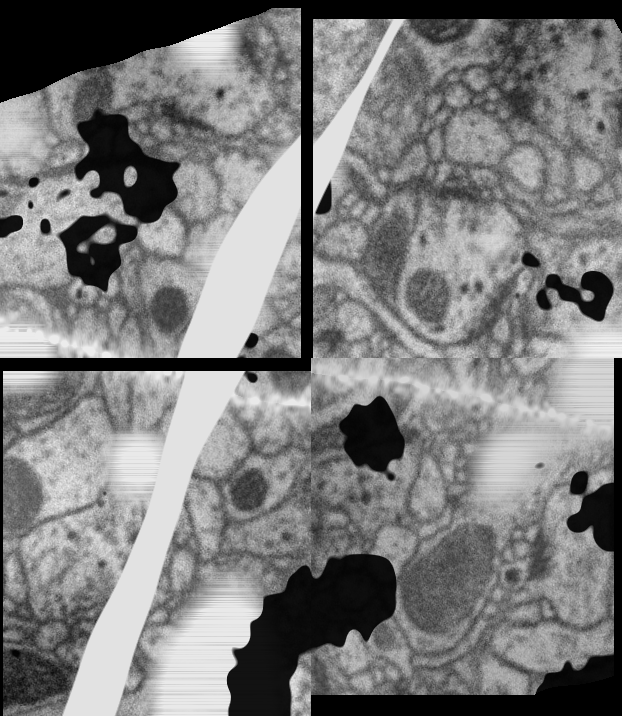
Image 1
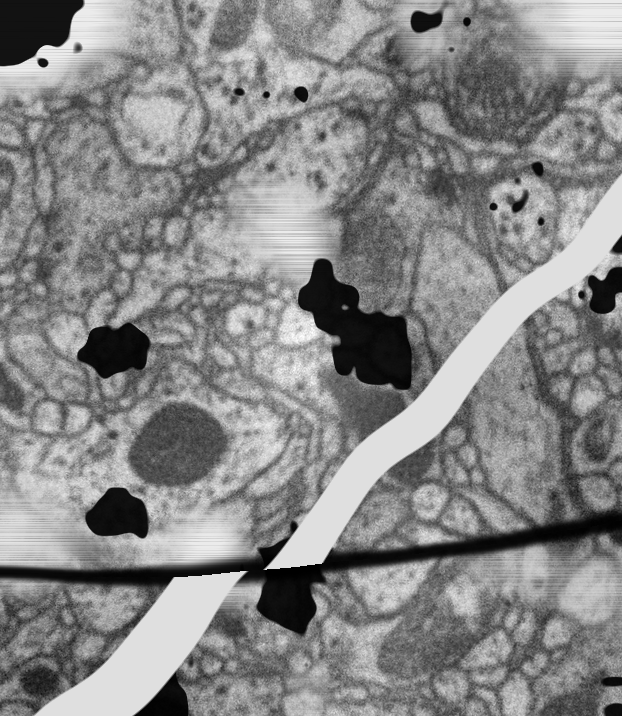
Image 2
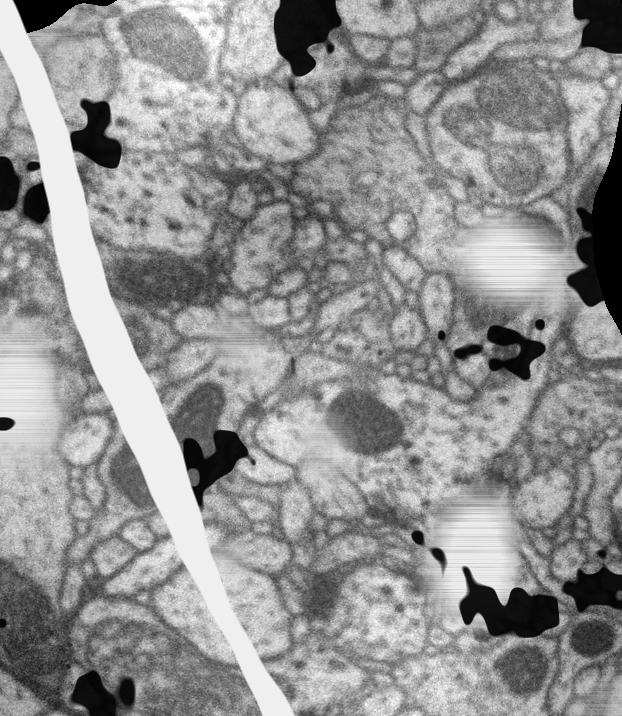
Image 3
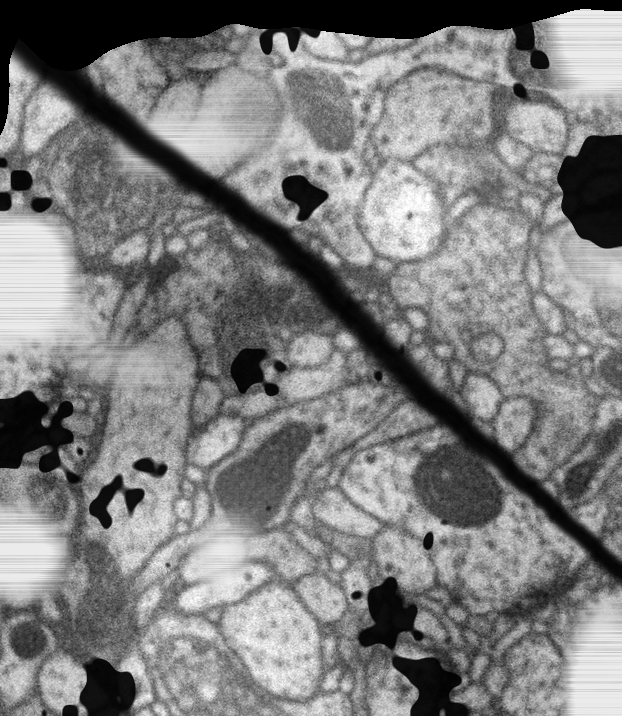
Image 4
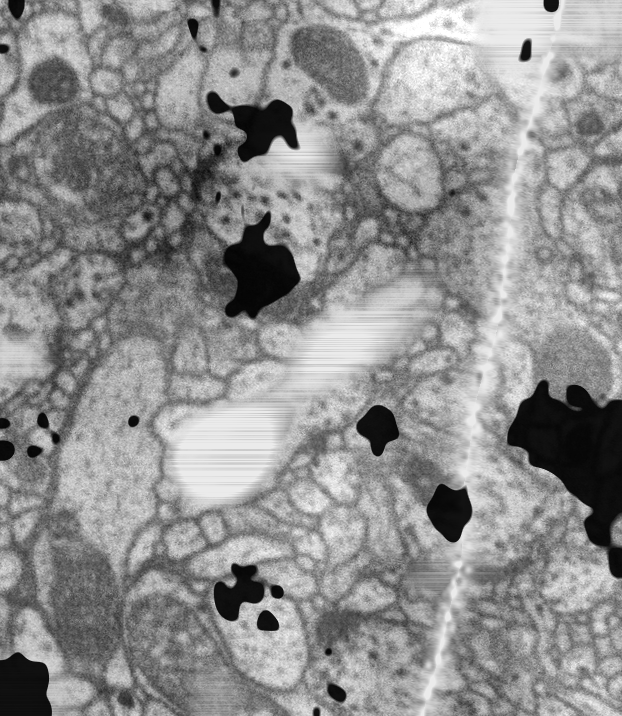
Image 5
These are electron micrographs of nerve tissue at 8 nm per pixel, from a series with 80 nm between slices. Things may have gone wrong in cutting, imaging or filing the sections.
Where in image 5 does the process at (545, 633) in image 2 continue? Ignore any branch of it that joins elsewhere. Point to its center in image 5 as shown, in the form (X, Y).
(69, 692)

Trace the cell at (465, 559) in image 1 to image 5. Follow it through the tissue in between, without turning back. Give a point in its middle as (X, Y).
(488, 237)

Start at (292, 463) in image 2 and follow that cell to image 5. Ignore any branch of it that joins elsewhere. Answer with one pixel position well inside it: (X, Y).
(306, 495)

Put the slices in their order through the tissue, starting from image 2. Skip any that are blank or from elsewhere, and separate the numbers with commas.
2, 4, 3, 5, 1

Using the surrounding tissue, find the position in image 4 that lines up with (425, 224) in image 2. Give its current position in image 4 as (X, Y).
(186, 302)

